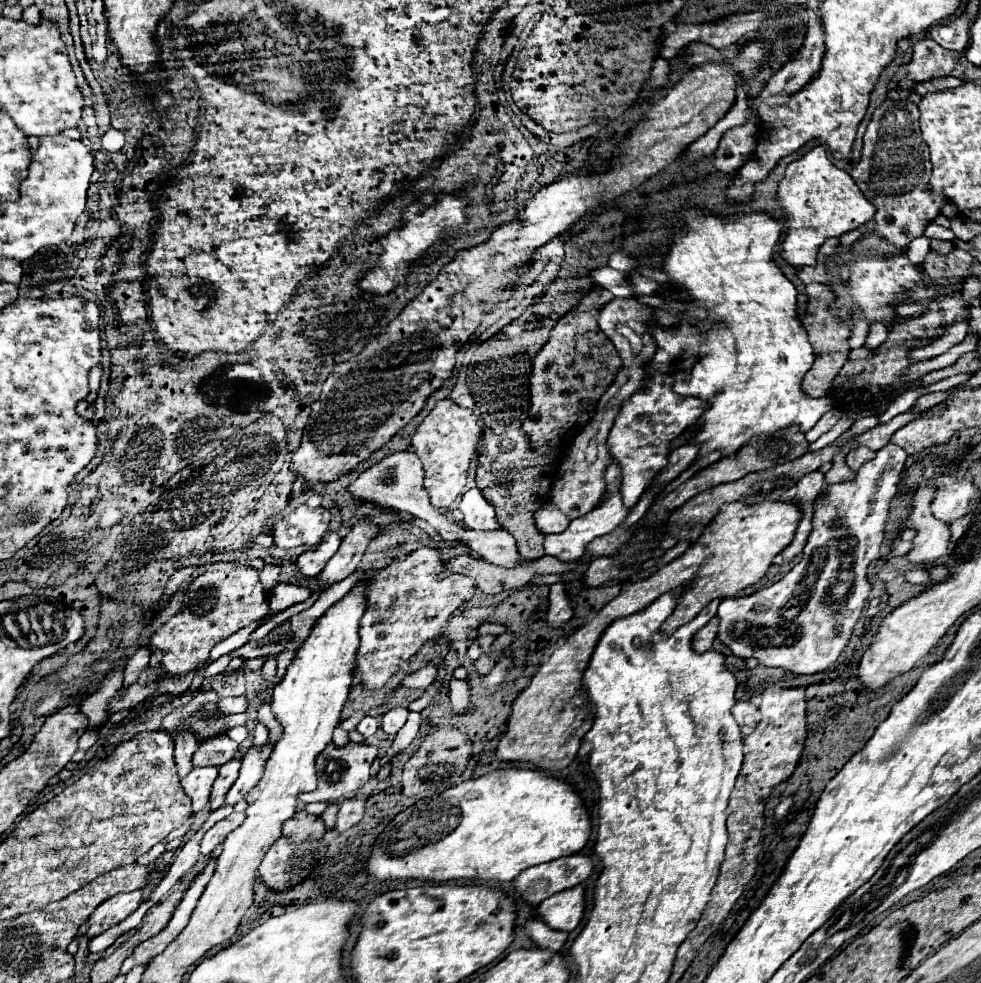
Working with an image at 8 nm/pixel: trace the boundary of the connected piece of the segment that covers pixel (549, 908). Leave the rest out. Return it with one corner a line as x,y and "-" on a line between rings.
574,886
574,888
562,890
560,894
554,894
548,900
544,900
538,906
538,914
550,928
562,930
562,932
572,932
578,928
578,924
582,922
582,916
584,916
584,908
586,908
584,892
586,892
584,886

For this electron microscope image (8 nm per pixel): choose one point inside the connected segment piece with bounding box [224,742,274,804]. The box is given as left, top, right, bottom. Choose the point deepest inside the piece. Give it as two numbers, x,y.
251,771

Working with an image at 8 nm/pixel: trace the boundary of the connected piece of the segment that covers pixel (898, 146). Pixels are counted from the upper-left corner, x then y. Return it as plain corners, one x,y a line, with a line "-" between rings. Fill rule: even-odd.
886,98
872,114
864,134
862,160
850,174
864,196
878,208
874,220
866,224
868,234
878,232
900,252
904,252
914,238
922,236
926,226
940,214
942,206
946,204
944,196
928,190
930,174
932,164
928,146
922,140
918,128
918,106
910,100

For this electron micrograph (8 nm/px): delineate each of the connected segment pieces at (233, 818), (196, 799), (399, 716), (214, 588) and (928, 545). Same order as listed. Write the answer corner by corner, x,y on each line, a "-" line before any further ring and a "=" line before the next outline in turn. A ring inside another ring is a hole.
234,812
234,814
230,814
228,818
224,818
222,822
218,822
214,828
210,828
210,830
204,834
204,838
202,838
202,842
200,842
200,852
202,852
202,854
210,854
210,852
212,852
218,844
222,844
224,838
226,838
232,830
236,830
242,822
244,822
244,814
240,814
240,812
=
194,768
184,780
182,788
184,794
192,800
192,810
200,812
208,804
210,788
218,776
218,768
=
392,708
382,716
382,730
386,734
396,734
408,720
408,710
406,708
=
230,562
208,564
206,572
192,582
186,594
186,606
180,610
180,614
156,630
152,636
152,646
164,652
162,666
168,670
168,674
182,678
200,668
218,642
250,622
260,620
268,612
268,602
270,594
262,588
256,570
=
926,484
926,488
918,488
914,496
914,506
910,508
910,522
916,528
914,548
908,552
908,560
916,566
932,564
948,552
950,544
950,526
936,520
930,512
934,484

